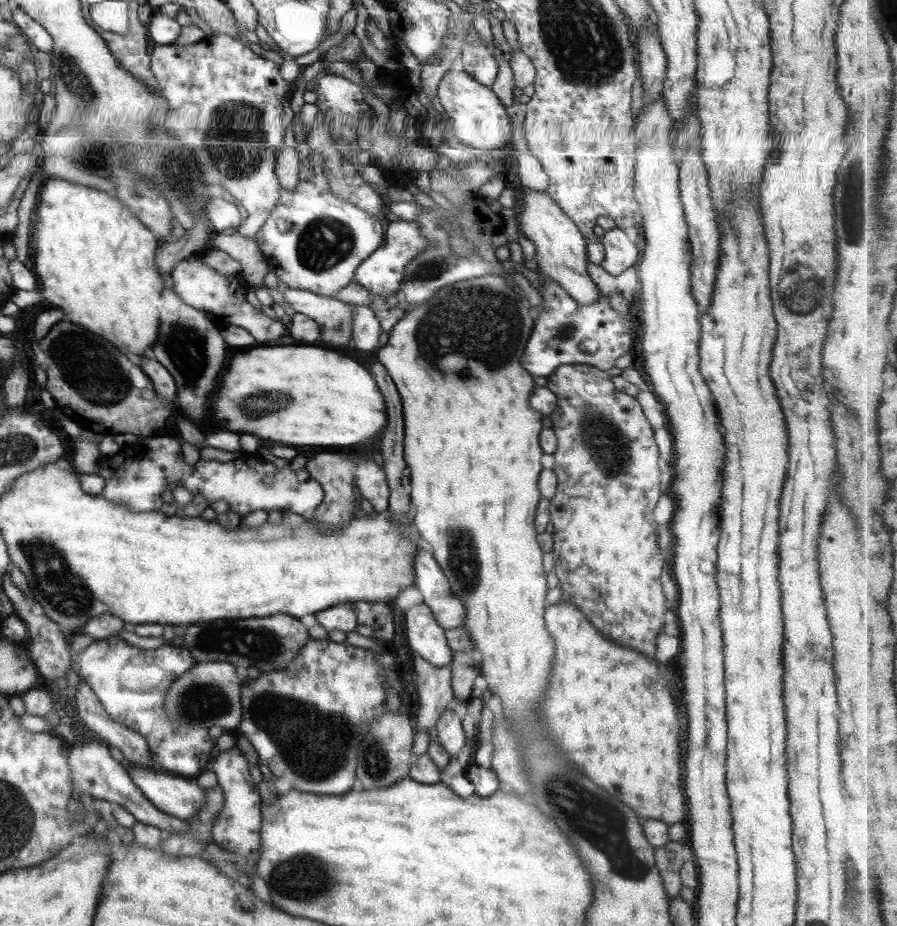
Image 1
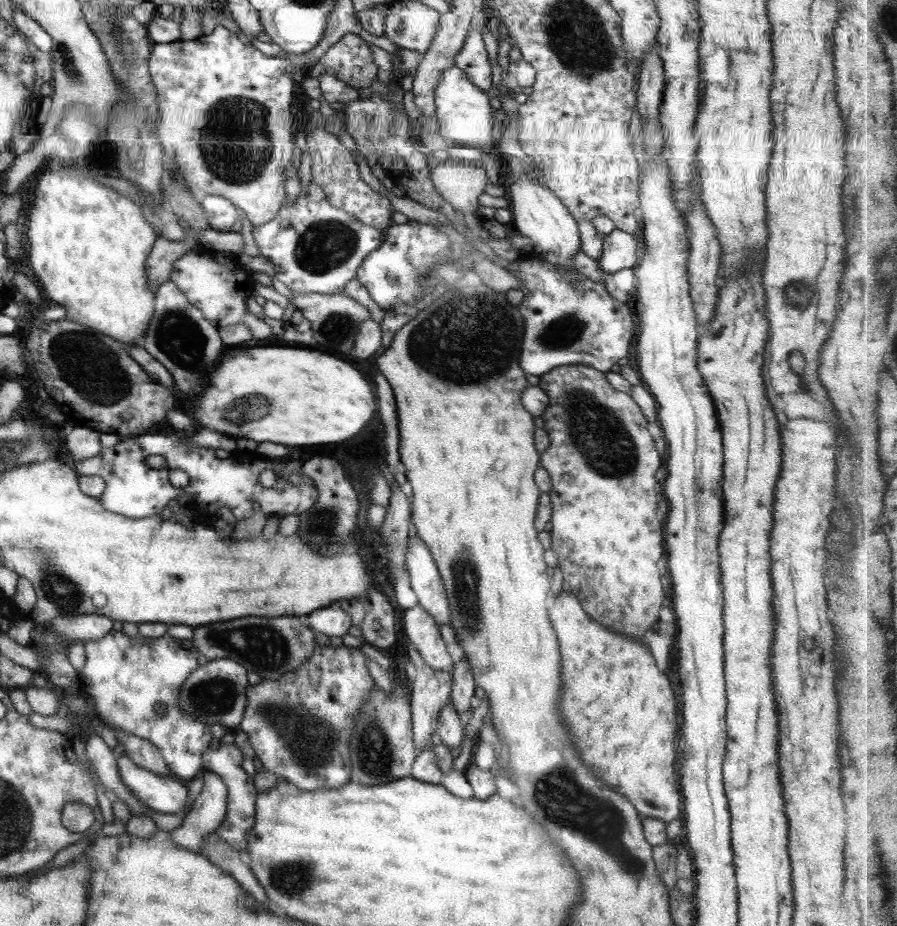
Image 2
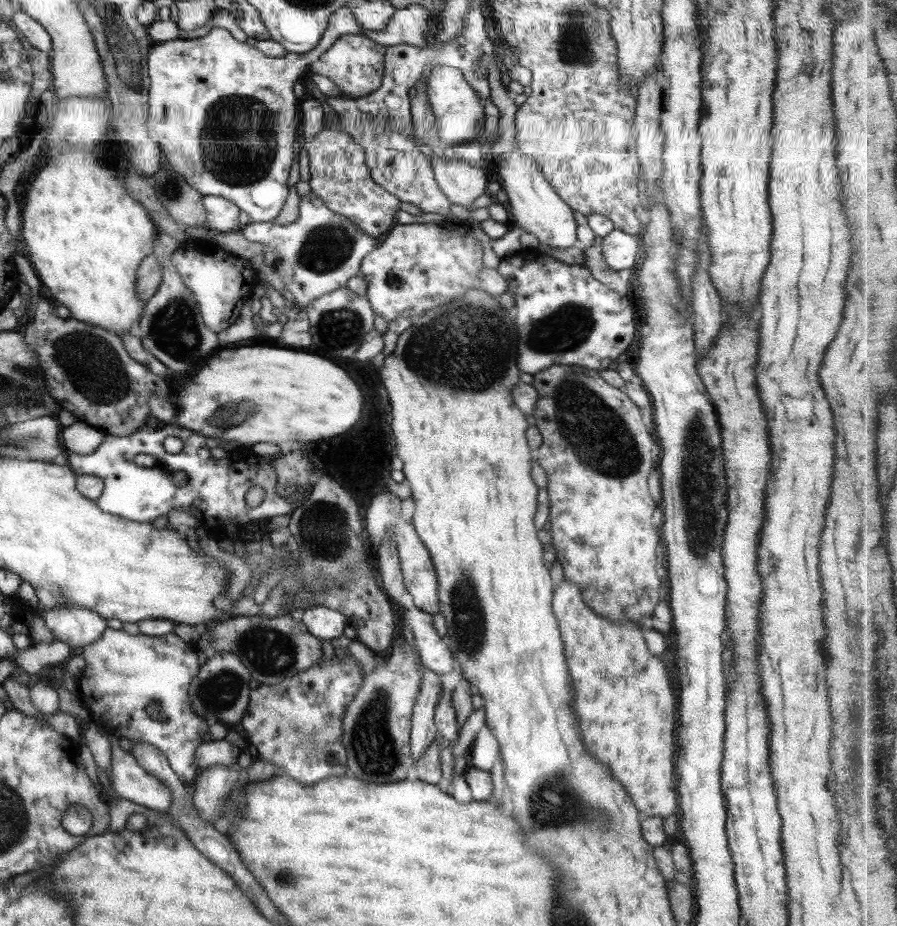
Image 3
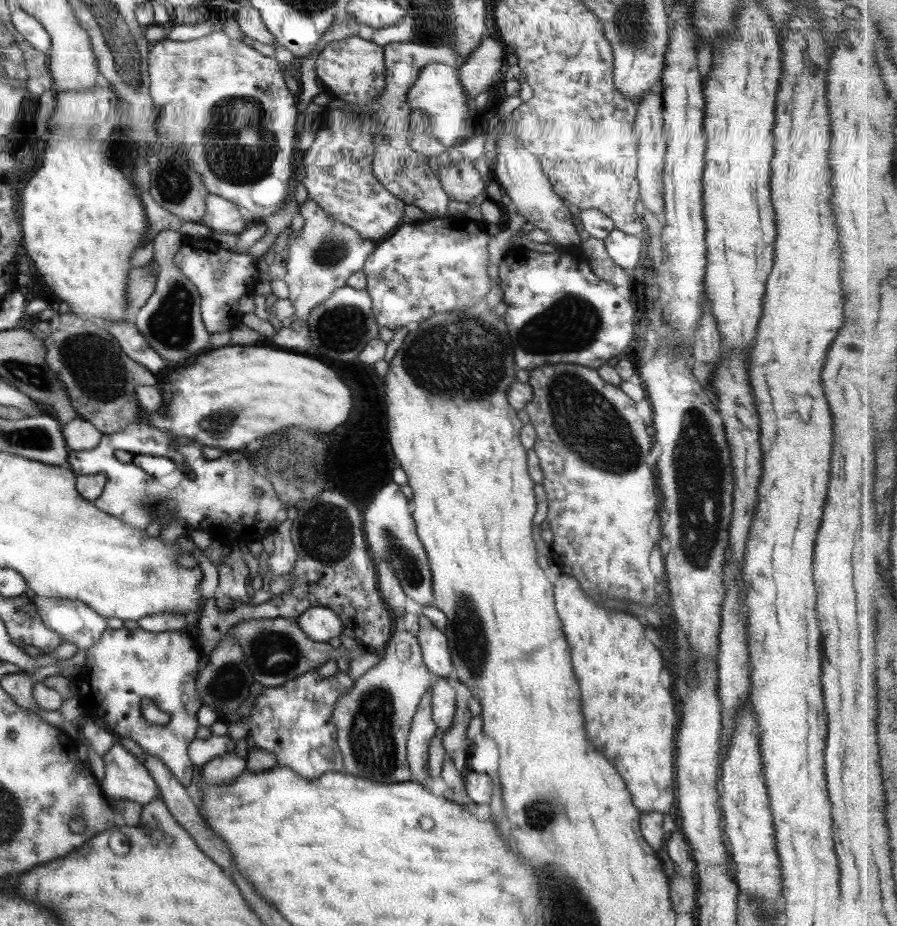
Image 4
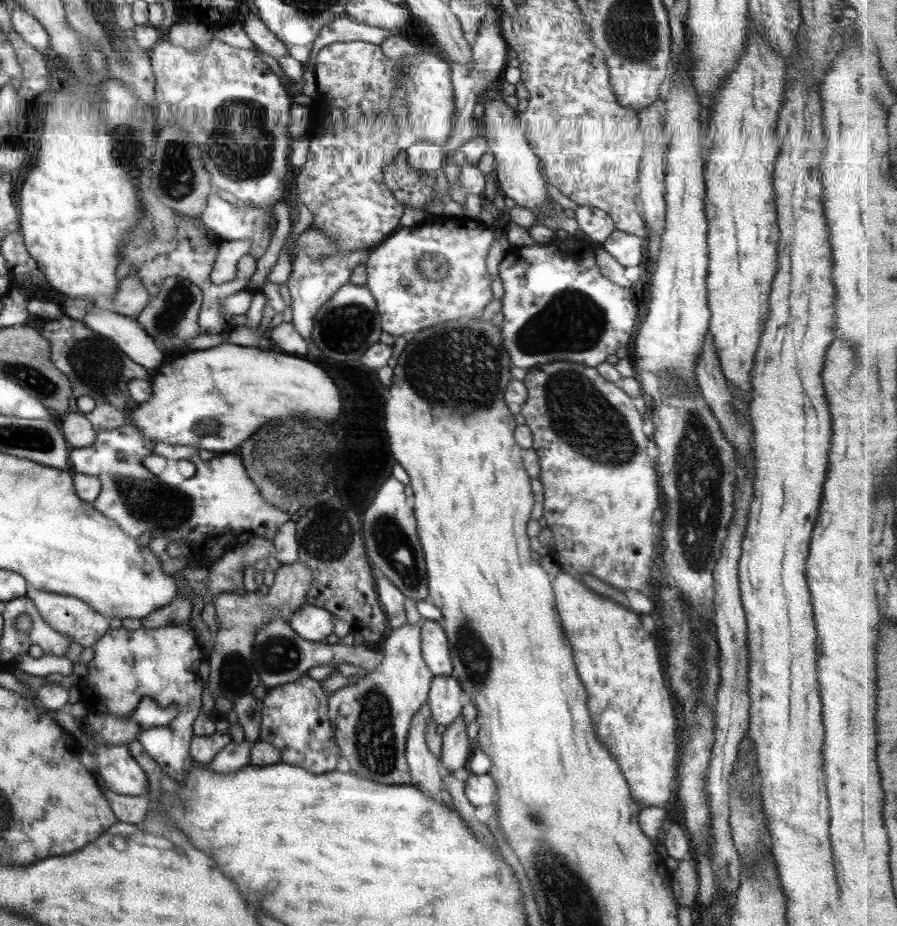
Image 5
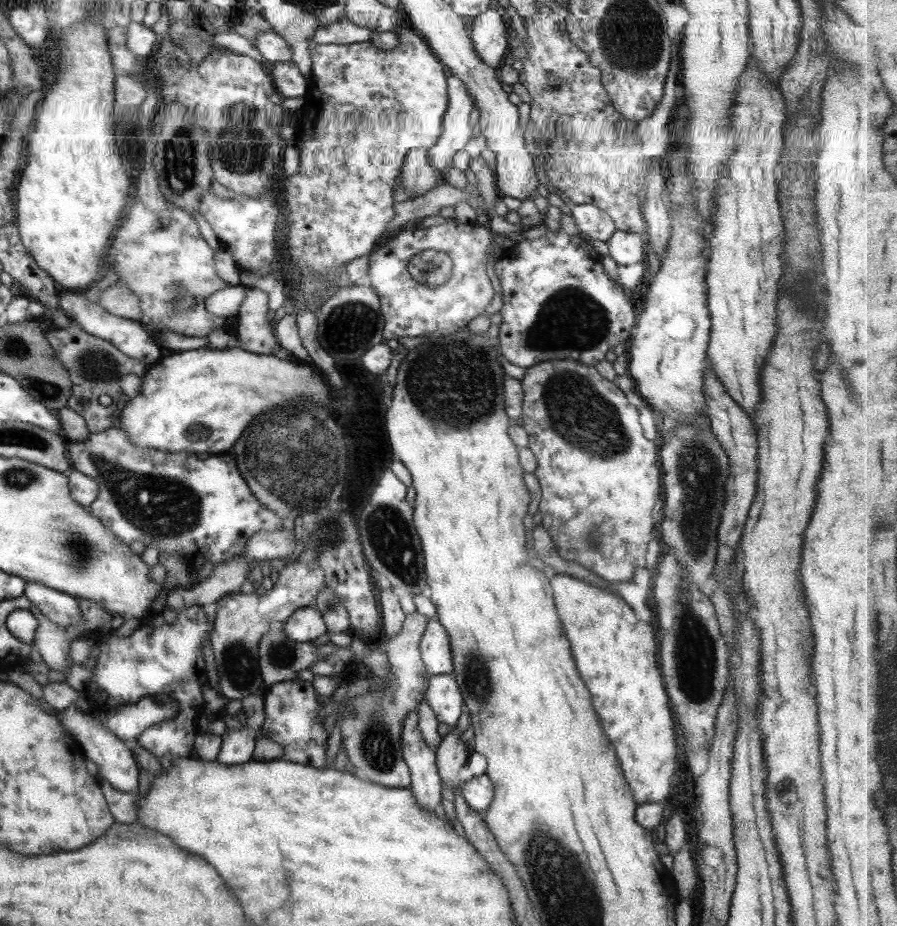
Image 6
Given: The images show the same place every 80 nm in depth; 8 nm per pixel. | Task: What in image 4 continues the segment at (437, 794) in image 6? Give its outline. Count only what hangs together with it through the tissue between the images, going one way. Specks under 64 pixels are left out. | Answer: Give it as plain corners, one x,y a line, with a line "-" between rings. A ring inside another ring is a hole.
431,688
420,700
407,738
407,760
412,775
420,785
428,787
430,779
429,748
437,726
432,718

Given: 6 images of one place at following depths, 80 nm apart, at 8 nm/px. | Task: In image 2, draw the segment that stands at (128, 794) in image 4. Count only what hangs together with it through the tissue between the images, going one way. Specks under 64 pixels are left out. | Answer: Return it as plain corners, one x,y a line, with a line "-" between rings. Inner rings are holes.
128,755
117,758
122,783
148,808
166,816
184,810
188,796
188,783
168,779
138,766

